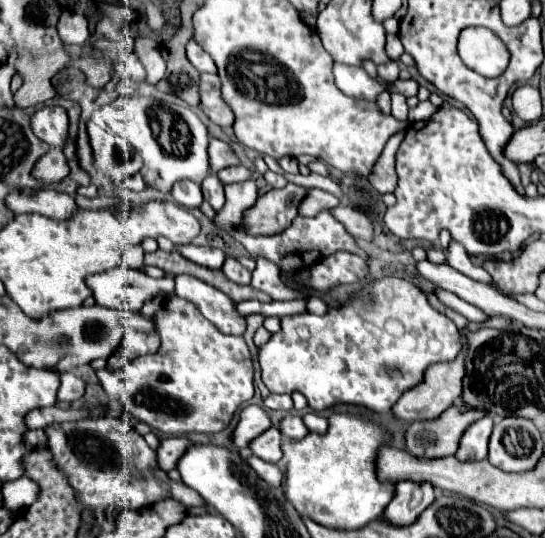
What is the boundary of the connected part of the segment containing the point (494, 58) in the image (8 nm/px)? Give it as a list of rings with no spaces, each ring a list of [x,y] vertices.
[[[465,28],[459,36],[459,56],[475,72],[495,78],[505,72],[509,64],[509,50],[505,42],[489,28]]]

